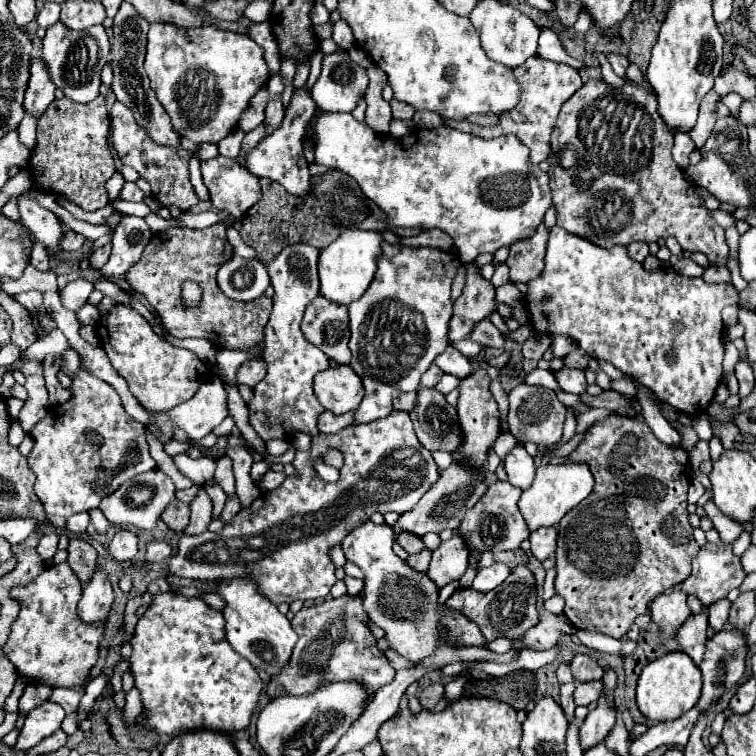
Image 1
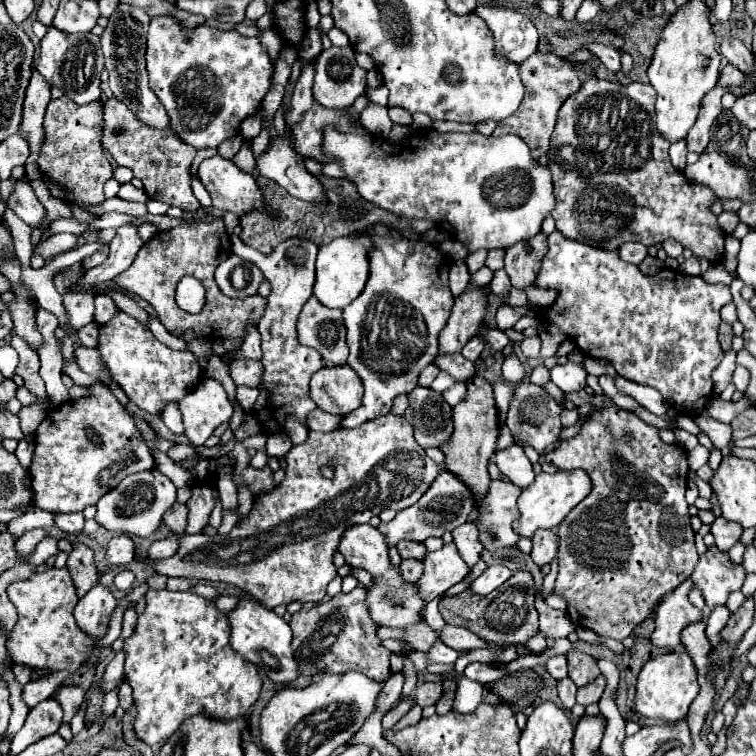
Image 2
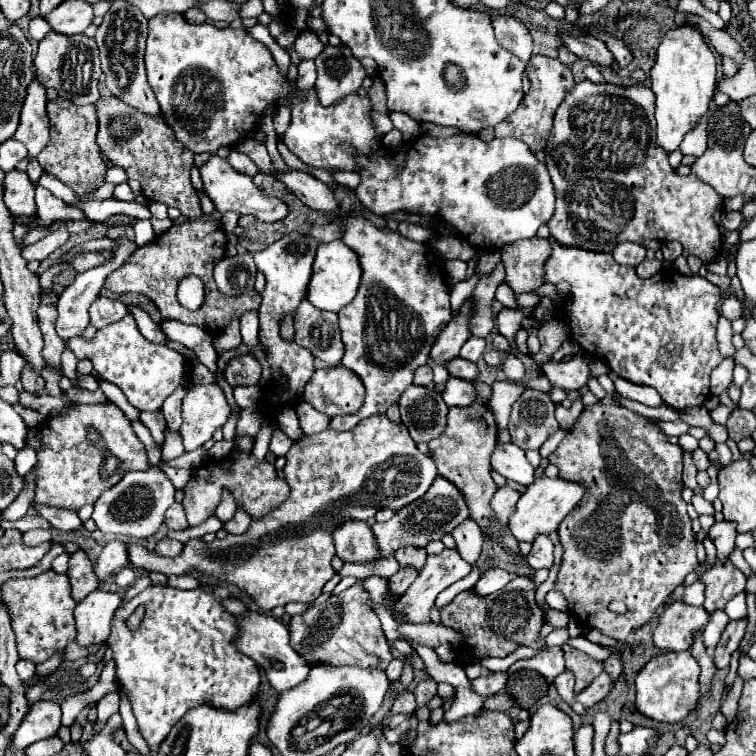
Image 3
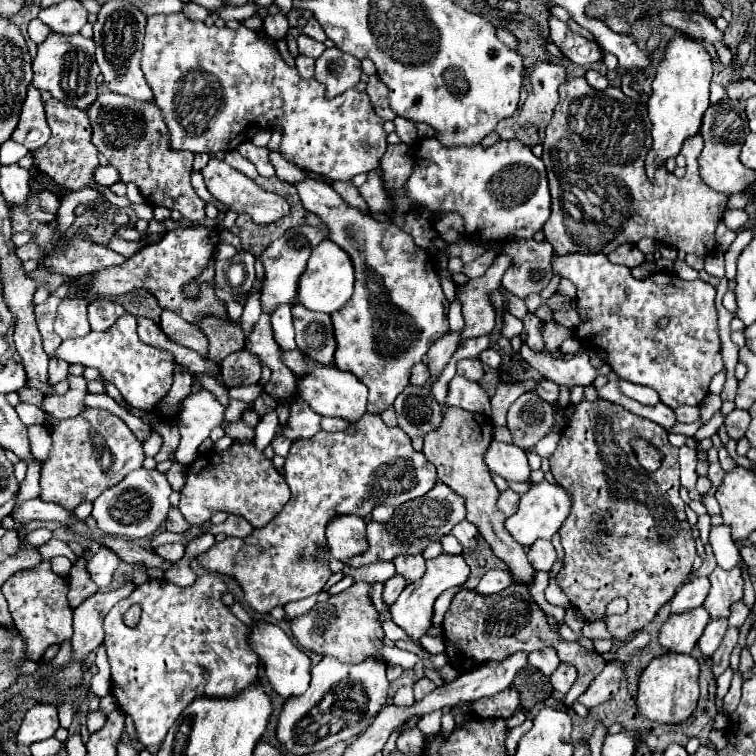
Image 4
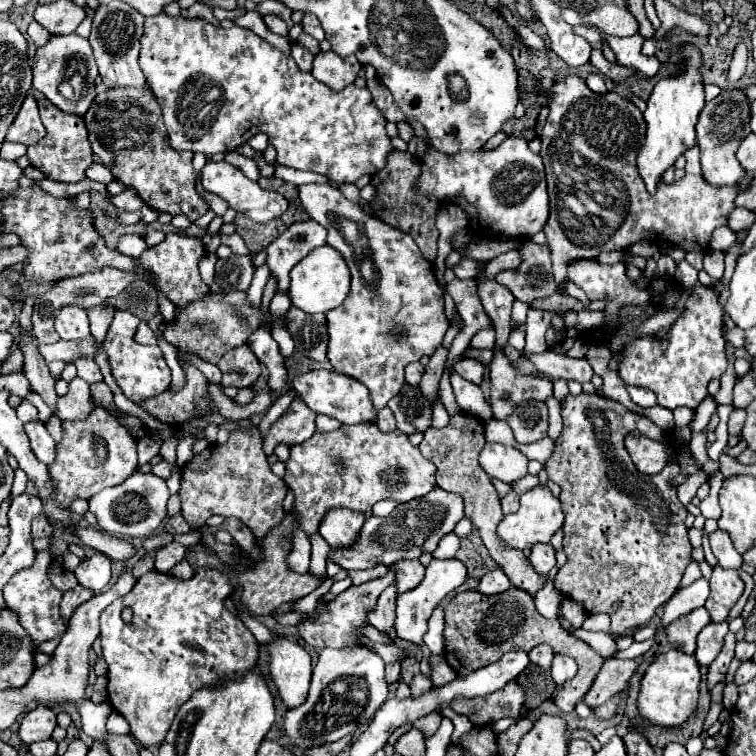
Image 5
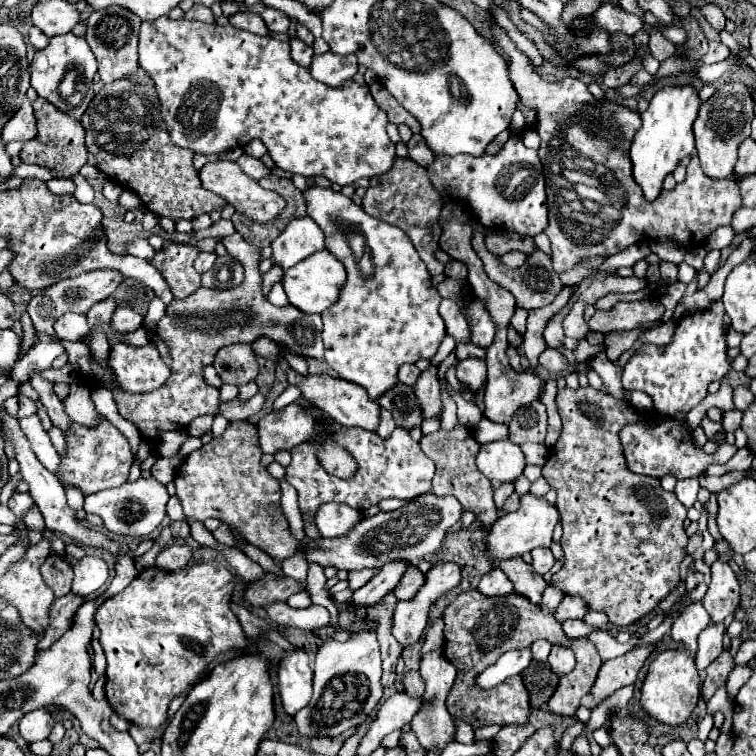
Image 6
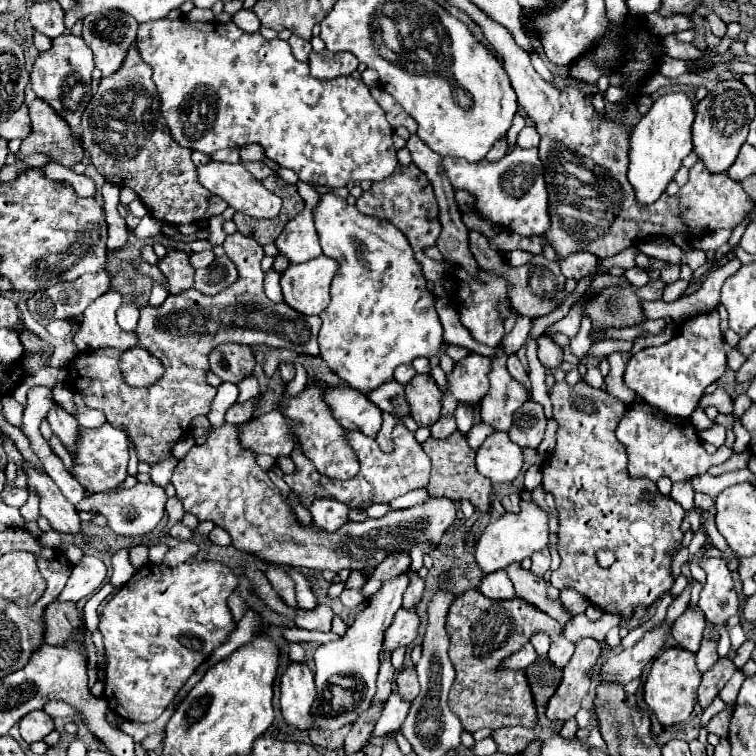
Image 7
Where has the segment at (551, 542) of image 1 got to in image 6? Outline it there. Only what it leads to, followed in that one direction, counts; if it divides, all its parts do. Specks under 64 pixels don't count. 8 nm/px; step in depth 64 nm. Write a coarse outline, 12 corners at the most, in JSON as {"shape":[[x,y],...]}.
{"shape":[[550,548],[532,550],[532,568],[546,574],[554,566]]}

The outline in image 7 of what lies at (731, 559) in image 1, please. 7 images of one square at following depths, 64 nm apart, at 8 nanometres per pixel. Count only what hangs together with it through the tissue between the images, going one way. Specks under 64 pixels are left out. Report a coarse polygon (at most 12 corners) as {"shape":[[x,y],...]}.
{"shape":[[702,558],[706,584],[700,608],[720,626],[740,606],[722,558]]}

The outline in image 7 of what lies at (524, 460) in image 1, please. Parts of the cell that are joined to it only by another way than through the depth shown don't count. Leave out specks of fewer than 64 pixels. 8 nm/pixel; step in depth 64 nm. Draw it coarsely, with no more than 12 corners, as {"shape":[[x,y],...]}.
{"shape":[[506,432],[478,448],[476,466],[492,484],[522,470],[522,448]]}

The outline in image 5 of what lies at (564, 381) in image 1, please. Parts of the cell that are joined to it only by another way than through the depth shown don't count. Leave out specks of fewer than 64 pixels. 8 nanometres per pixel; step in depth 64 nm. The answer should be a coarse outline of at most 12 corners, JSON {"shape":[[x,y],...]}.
{"shape":[[552,350],[526,356],[552,380],[590,382],[586,358],[568,358]]}

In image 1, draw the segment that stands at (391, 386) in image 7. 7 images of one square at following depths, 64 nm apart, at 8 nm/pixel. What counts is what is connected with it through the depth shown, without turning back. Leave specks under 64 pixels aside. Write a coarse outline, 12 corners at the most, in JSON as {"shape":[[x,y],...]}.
{"shape":[[418,390],[410,416],[424,448],[456,456],[464,442],[456,408]]}

